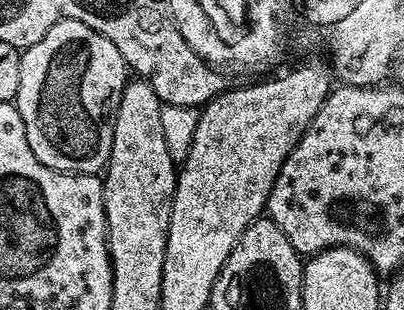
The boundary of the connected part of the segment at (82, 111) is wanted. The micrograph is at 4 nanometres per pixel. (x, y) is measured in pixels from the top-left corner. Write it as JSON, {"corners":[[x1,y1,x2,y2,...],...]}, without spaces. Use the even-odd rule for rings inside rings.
{"corners":[[61,18,48,28,44,40,25,47,21,56,16,105,36,160,53,170,65,170,67,174,98,174,110,161,114,115,118,113,120,96,128,81,128,67,116,44,80,20]]}

